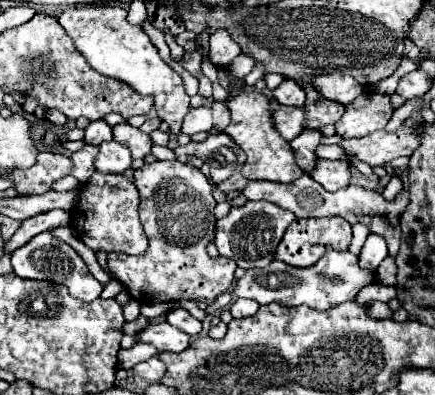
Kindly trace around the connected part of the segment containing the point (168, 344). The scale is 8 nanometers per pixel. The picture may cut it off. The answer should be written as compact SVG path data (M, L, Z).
M163 321L147 325L145 329L137 331L137 341L153 345L157 351L183 351L189 345L191 337Z

